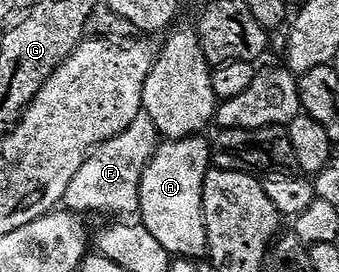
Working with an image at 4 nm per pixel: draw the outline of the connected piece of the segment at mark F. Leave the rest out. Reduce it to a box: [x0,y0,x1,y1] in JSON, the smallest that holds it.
[62,113,161,217]

